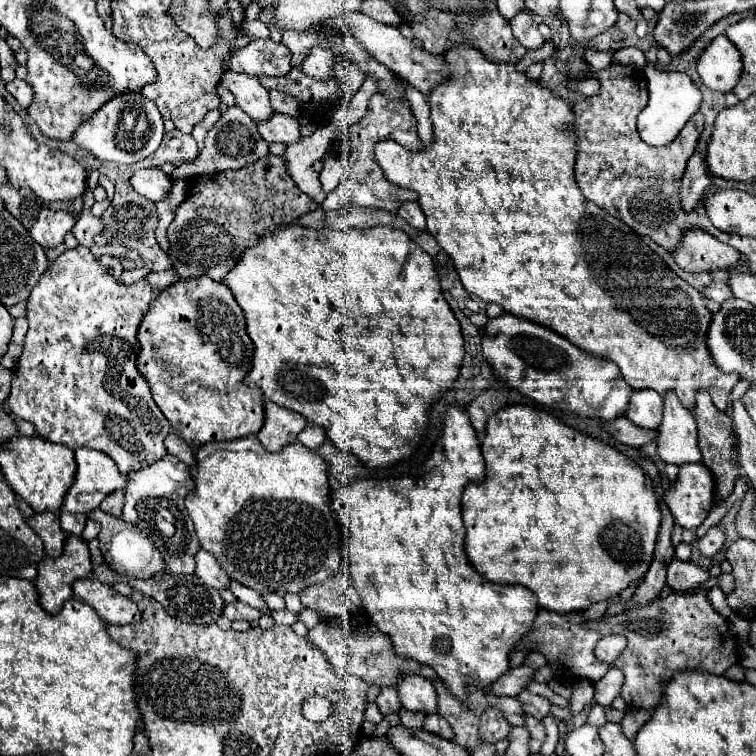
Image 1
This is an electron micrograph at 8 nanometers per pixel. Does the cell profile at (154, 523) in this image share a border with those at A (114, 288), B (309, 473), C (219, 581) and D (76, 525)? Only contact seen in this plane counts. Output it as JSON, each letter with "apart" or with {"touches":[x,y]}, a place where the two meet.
{"A":{"touches":[146,466]},"B":{"touches":[188,511]},"C":{"touches":[194,560]},"D":"apart"}

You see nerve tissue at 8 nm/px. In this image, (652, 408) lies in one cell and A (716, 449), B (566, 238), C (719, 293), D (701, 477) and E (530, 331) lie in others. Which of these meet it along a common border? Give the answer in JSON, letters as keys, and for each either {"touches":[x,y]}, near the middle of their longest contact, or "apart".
{"A":"apart","B":{"touches":[650,388]},"C":"apart","D":"apart","E":{"touches":[628,402]}}

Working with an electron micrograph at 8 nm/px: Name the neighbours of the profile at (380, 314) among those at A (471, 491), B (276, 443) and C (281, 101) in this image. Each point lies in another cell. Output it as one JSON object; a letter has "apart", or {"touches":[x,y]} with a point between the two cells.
{"A":"apart","B":{"touches":[288,408]},"C":"apart"}

